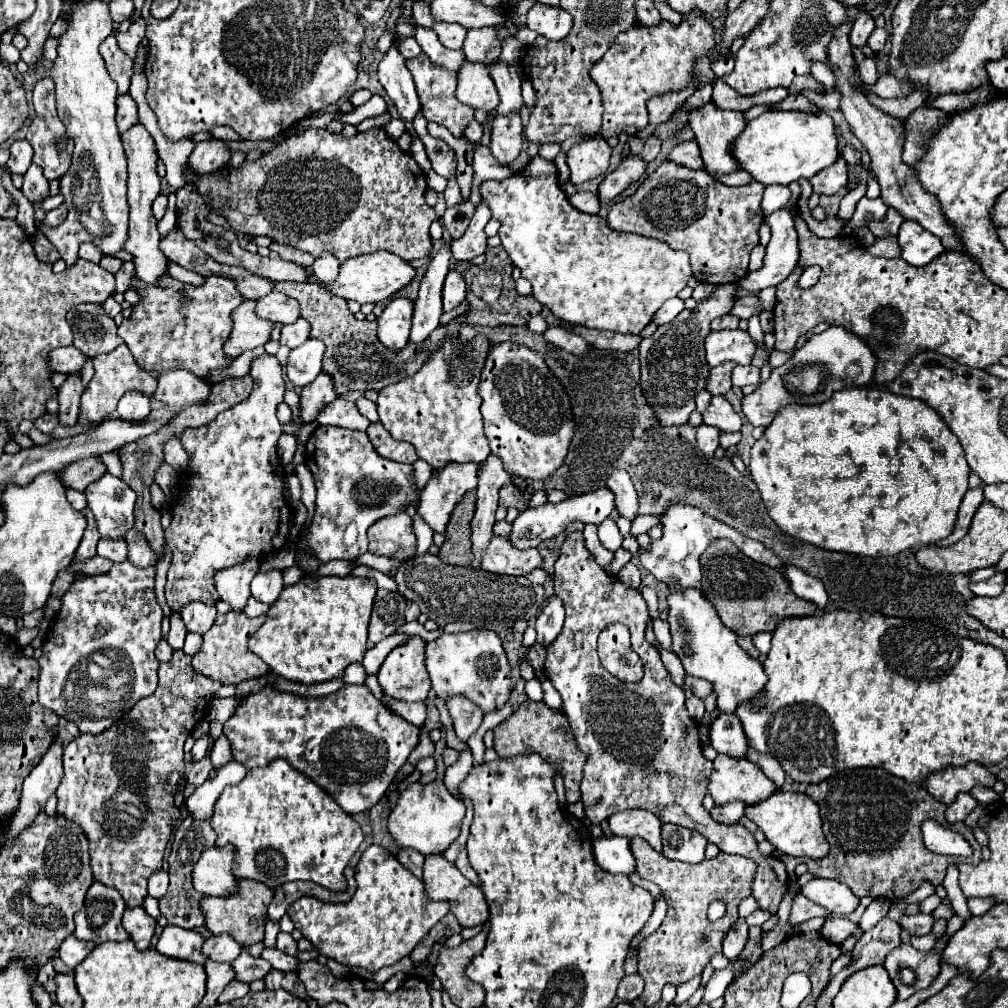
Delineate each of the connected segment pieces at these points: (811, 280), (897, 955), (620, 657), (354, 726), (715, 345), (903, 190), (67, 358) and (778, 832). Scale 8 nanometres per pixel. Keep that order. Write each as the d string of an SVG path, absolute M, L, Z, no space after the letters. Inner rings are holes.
M807 268L801 275L798 286L801 289L807 289L813 286L819 279L821 268Z
M902 944L886 956L884 968L896 986L896 1000L906 1000L936 980L940 972L940 952L920 952L910 944Z
M610 624L602 630L597 652L602 666L616 678L638 682L644 676L642 662L631 648L630 632L624 624Z
M268 684L260 692L242 698L232 718L224 722L224 736L230 740L232 756L236 762L244 764L244 768L252 770L256 766L266 766L274 758L284 758L298 772L324 788L348 814L366 812L382 800L398 770L406 764L408 754L420 742L420 732L420 726L410 724L376 700L366 684L344 684L338 692L322 698L304 698L292 692L276 690Z
M720 330L710 332L706 338L706 358L710 366L718 366L726 360L748 366L754 358L756 342L746 330Z
M850 16L850 22L840 26L836 30L834 40L828 46L828 58L834 66L834 74L838 80L838 90L842 92L842 102L840 102L840 110L844 112L848 124L852 126L852 132L856 134L856 138L862 142L862 146L866 148L866 152L872 158L870 170L876 174L880 186L882 186L882 200L886 206L892 206L900 212L900 216L904 220L916 220L922 228L926 228L928 232L932 232L934 236L938 236L944 244L946 250L956 250L956 252L964 252L964 244L960 244L960 236L956 236L956 228L952 228L952 224L948 224L946 216L940 210L940 202L934 196L928 196L928 192L924 192L924 188L920 188L916 170L908 164L904 164L902 160L902 144L904 144L904 124L878 110L876 106L872 106L864 92L860 92L858 88L850 86L850 76L852 76L852 68L854 68L854 58L852 58L852 50L850 50L850 42L848 42L848 34L852 28L852 20L854 16Z
M74 346L56 348L54 352L50 352L50 366L54 372L64 372L64 374L80 372L84 368L86 360L88 360L88 356Z
M778 790L764 802L746 806L746 818L750 818L764 832L766 840L782 854L808 858L824 858L828 854L828 842L822 832L818 806L806 794Z

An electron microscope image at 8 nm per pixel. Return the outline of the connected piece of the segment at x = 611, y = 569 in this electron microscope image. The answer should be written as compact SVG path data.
M620 548L620 550L614 554L614 560L612 560L612 564L606 568L606 572L608 572L608 574L612 574L612 576L616 576L616 574L618 574L618 570L620 570L626 562L630 562L630 558L632 558L632 554L630 554L628 550Z

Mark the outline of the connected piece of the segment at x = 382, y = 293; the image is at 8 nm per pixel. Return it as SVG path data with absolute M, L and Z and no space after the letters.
M374 252L374 254L362 254L362 256L346 260L340 266L338 280L328 290L344 300L356 300L360 304L366 304L366 302L378 304L378 302L388 300L396 292L400 292L414 278L416 278L416 270L408 262L404 262L400 256L392 252Z

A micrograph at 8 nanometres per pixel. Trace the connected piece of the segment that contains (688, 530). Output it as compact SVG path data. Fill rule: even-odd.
M674 502L670 508L678 508L678 518L674 516L666 516L662 520L664 524L664 536L660 540L652 540L650 542L650 550L638 550L640 556L640 564L656 576L656 580L664 582L664 584L678 584L682 588L690 588L690 586L698 586L700 584L700 556L704 554L704 550L708 548L708 544L712 544L712 540L732 540L736 544L736 548L740 548L742 554L746 554L748 558L778 568L782 566L780 558L774 556L768 548L764 548L764 544L746 538L744 534L736 532L734 528L730 528L728 524L714 520L712 516L704 514L700 508L692 508L686 506L682 502Z

